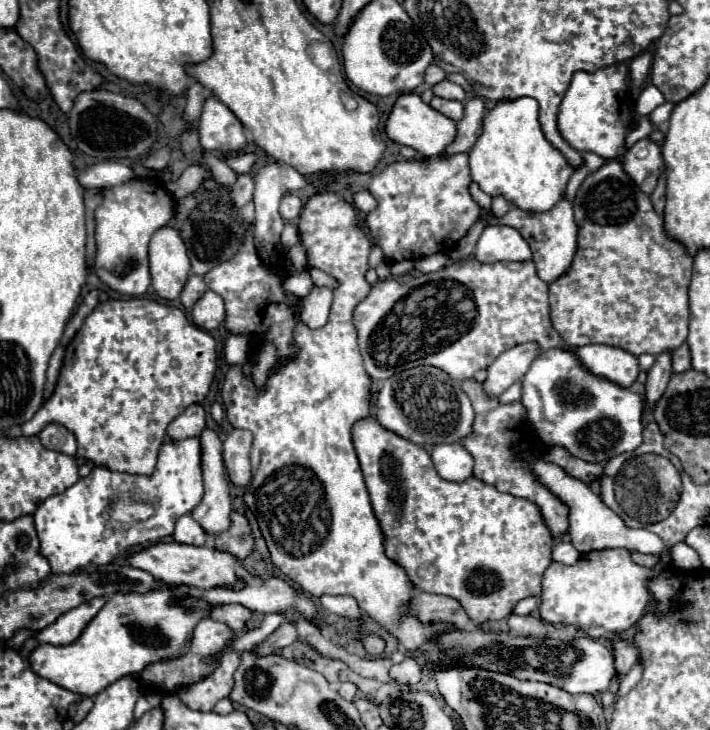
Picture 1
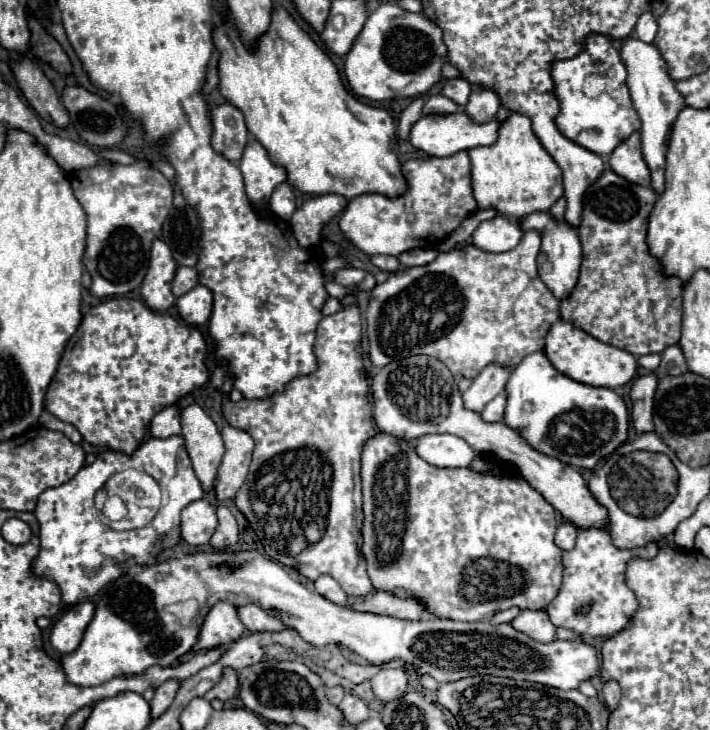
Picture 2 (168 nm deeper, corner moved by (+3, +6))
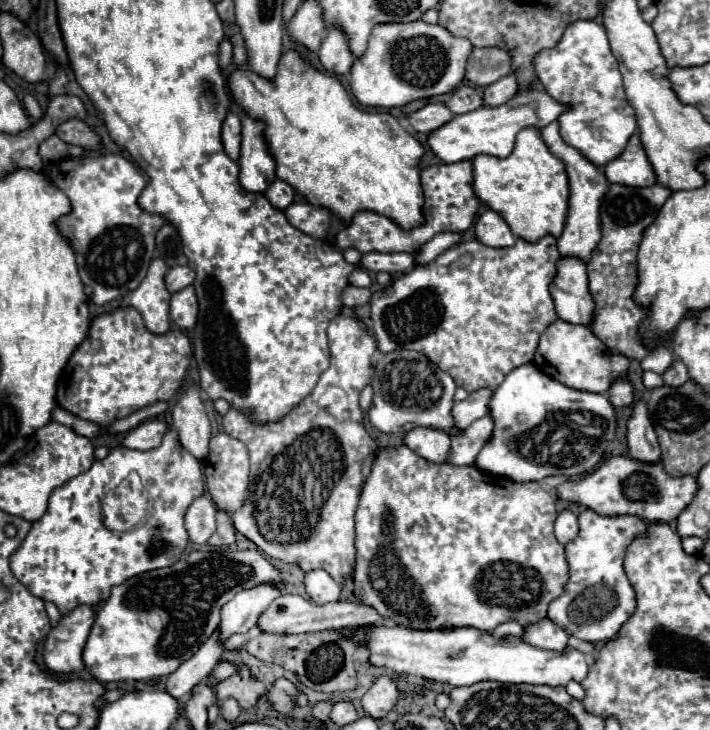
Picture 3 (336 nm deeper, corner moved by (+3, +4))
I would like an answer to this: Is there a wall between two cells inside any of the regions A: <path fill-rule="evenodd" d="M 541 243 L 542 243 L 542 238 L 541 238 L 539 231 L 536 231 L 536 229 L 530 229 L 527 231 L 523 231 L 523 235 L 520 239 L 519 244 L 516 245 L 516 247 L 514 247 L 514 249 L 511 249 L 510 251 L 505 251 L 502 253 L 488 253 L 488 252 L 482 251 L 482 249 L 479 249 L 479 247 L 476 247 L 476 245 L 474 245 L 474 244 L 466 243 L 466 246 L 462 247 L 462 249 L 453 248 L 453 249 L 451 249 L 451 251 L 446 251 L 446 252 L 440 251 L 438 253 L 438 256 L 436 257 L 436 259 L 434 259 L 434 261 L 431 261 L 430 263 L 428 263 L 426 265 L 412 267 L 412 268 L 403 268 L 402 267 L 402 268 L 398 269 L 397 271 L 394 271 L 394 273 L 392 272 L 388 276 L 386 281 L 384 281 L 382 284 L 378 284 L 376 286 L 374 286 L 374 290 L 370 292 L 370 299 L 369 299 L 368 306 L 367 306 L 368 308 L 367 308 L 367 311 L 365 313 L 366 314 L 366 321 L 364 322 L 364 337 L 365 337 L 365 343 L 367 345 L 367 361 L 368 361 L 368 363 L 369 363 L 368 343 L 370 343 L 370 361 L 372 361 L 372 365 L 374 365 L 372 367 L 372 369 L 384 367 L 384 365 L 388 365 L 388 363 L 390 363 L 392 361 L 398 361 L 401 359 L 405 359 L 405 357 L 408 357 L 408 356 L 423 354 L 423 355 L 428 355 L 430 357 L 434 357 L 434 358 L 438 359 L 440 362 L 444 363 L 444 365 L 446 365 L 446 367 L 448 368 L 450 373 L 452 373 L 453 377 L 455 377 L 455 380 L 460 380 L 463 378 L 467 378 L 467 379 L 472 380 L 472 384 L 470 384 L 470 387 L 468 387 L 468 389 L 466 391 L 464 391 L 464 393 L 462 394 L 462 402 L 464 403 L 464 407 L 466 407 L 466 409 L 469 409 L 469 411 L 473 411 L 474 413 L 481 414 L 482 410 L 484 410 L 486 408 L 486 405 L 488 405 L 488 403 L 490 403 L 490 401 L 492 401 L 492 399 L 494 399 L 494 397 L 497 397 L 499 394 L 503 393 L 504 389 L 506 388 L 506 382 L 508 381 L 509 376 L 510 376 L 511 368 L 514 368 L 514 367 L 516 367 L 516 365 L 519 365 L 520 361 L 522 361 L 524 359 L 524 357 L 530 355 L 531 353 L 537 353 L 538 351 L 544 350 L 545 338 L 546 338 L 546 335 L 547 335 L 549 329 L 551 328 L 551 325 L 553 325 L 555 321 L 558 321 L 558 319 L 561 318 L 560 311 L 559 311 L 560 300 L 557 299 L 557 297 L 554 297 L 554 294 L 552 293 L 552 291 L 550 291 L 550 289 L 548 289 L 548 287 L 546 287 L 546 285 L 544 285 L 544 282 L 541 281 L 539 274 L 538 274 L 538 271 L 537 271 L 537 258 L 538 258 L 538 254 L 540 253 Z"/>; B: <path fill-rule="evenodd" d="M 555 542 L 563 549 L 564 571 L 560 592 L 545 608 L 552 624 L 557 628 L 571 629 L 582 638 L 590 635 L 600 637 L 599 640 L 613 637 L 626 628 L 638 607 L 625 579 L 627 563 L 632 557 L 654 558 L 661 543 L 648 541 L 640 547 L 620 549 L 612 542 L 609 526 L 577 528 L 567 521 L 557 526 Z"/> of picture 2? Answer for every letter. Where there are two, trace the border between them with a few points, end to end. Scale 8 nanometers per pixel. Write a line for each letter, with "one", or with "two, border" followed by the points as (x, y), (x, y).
A: two, border (510, 368), (491, 362), (473, 380)
B: two, border (577, 528), (573, 546), (563, 551)

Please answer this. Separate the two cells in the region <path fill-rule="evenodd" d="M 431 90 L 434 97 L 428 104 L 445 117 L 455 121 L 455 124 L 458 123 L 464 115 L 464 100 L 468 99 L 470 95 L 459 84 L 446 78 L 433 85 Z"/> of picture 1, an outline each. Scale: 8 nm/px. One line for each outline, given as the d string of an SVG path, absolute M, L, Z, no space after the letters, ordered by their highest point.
M443 79L431 88L433 96L442 97L444 99L454 99L456 101L464 101L470 96L459 84L450 81L449 79Z
M434 96L430 99L428 103L439 111L439 113L445 115L445 117L449 117L455 121L455 124L458 123L460 119L462 119L465 110L465 103L464 101L456 101L454 99L444 99L442 97Z

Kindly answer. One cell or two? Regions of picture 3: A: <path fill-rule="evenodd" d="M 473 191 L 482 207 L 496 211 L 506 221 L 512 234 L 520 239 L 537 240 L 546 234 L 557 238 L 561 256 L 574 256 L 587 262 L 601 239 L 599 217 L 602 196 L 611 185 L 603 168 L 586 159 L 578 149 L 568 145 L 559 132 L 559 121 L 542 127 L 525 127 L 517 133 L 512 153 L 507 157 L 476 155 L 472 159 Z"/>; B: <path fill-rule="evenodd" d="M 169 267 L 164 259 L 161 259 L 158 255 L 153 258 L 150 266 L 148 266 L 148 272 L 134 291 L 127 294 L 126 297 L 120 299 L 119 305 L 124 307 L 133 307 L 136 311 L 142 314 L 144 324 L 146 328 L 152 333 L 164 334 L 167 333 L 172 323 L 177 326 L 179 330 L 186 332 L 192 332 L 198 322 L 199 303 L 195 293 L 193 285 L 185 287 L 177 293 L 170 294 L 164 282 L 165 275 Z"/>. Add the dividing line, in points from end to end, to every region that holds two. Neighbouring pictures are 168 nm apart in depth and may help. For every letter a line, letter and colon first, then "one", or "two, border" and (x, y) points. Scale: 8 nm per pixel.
A: two, border (537, 128), (547, 148), (563, 164), (568, 181), (567, 210), (561, 233), (557, 238)
B: two, border (171, 294), (169, 314), (172, 322)

